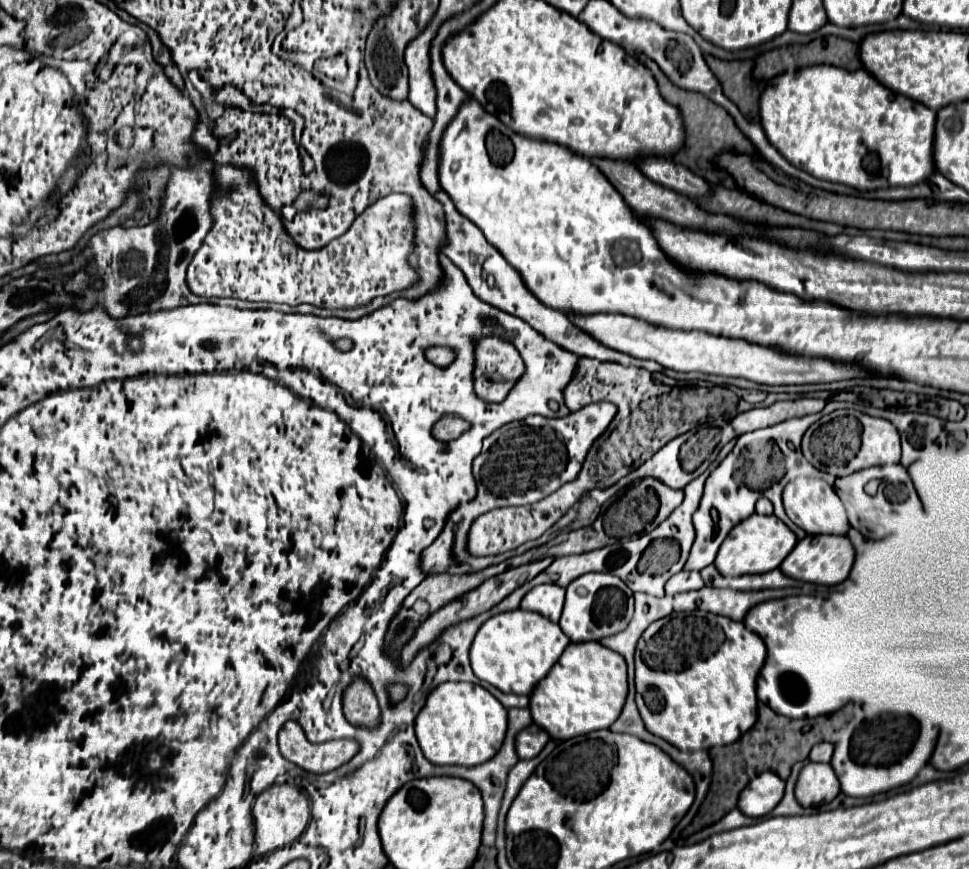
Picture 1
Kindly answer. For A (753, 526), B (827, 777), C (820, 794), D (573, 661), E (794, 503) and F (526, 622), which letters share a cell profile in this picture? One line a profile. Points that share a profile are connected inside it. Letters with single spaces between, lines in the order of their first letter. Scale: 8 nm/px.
A
B C
D
E
F

